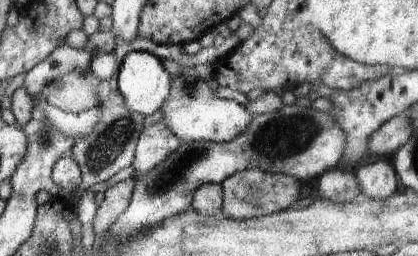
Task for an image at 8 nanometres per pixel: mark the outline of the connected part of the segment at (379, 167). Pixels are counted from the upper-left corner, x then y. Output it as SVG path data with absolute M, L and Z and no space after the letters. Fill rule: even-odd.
M386 161L369 163L355 169L357 183L361 187L359 198L387 199L402 189L394 167Z

